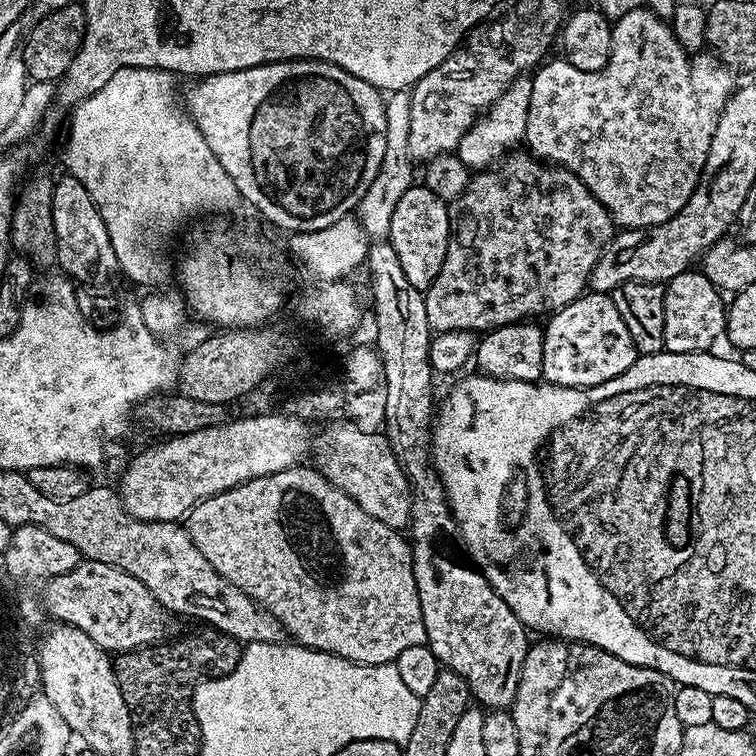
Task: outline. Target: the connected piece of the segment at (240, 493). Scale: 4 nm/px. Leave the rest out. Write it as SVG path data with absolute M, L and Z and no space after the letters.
M312 466L287 468L278 474L270 474L256 478L236 488L216 494L203 500L186 518L186 527L194 546L202 550L206 562L226 578L238 590L242 590L259 607L264 608L284 627L285 633L301 648L313 648L315 652L328 652L332 656L341 656L343 660L353 660L355 664L390 664L396 661L398 654L409 646L427 644L426 626L422 622L422 606L418 602L418 586L414 582L412 569L412 546L404 540L397 529L386 526L386 522L378 522L378 518L370 518L354 498L350 498L338 486L334 486Z

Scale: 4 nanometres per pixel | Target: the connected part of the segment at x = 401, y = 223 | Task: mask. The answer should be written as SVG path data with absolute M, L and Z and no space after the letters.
M413 186L406 190L394 207L386 240L394 246L394 254L398 254L398 262L402 262L402 271L410 286L426 290L434 282L434 278L438 278L438 270L442 270L451 235L449 205L439 200L429 188Z

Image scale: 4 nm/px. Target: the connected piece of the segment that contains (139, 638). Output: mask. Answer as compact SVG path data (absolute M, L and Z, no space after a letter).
M81 559L74 570L58 574L53 580L47 581L43 588L42 604L47 615L49 612L53 621L82 630L90 642L109 654L149 648L152 644L161 643L169 635L170 613L160 605L158 598L154 598L154 594L150 594L150 590L146 590L138 578L106 562Z

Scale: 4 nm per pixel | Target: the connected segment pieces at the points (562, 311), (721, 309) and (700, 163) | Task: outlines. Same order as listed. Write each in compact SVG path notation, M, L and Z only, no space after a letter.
M589 291L566 307L556 309L547 320L548 324L543 325L542 377L549 384L563 388L593 388L610 378L618 378L618 374L630 370L632 363L638 359L630 330L626 330L626 322L622 322L622 314L618 314L618 306L614 306L611 295Z
M689 270L678 274L673 280L669 280L664 289L664 301L666 302L666 338L664 339L664 351L666 352L707 352L713 346L716 339L723 337L726 332L726 300L721 289L710 282L710 278L700 270Z
M647 6L630 10L630 14L618 18L612 25L612 53L602 70L597 72L578 70L578 66L570 66L570 62L563 58L549 59L535 69L531 77L533 89L530 91L529 114L526 118L523 143L527 151L541 161L551 162L561 168L569 168L588 187L590 194L594 194L594 198L602 202L604 209L612 215L613 225L621 229L645 228L666 222L674 214L678 214L682 206L686 206L690 194L694 194L696 184L706 166L706 154L710 154L710 144L720 115L738 87L738 80L732 77L733 69L724 64L716 54L709 55L701 54L690 59L686 50L679 44L678 38L675 37L672 24L665 17L657 16Z

